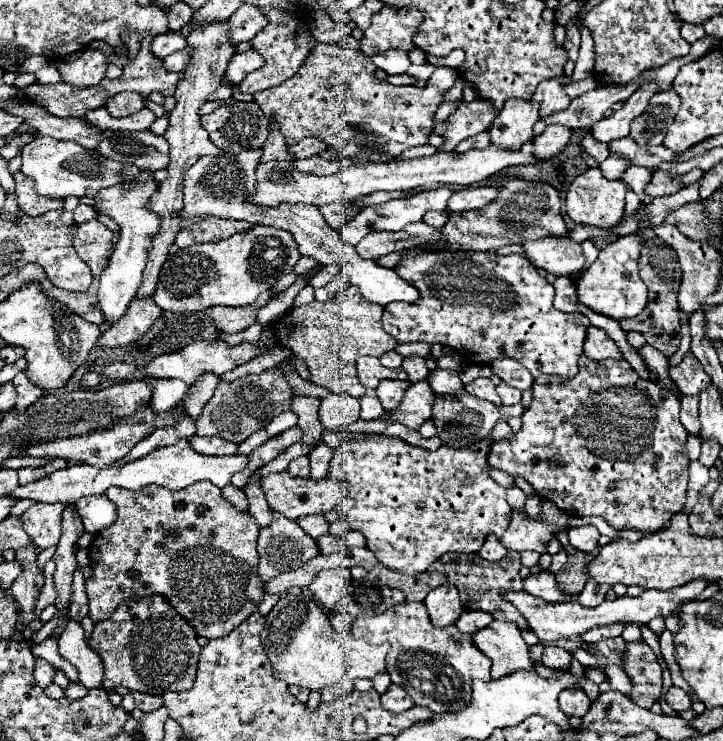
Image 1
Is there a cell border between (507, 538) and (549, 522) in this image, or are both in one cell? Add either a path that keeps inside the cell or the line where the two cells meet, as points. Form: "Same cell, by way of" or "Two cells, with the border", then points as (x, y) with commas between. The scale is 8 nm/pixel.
Same cell, by way of (529, 541)

